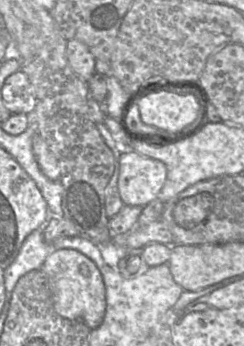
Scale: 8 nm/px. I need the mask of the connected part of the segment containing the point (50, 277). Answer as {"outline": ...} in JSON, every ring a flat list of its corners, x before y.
{"outline":[[75,249,54,250,40,268,50,288,55,311,70,320,81,320,91,330,98,328,106,312,106,288,97,265]]}

